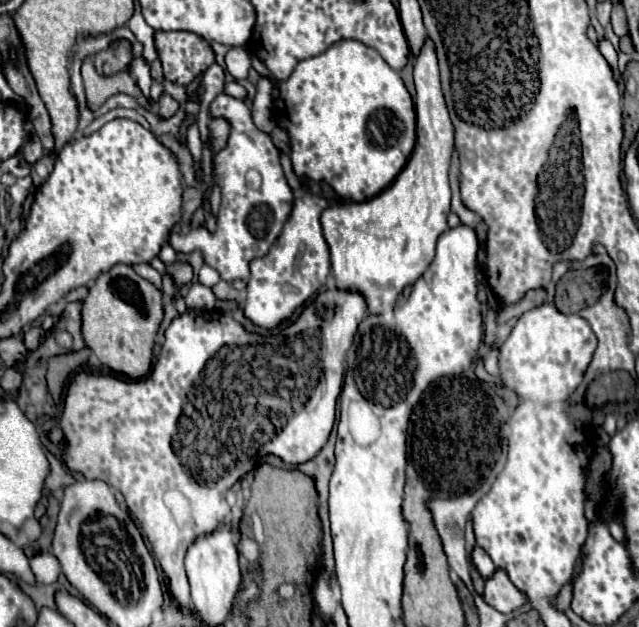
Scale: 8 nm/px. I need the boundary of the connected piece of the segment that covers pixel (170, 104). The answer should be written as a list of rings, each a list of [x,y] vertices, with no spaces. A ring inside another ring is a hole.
[[[161,93],[159,109],[161,109],[161,115],[163,115],[163,117],[171,117],[171,115],[179,109],[179,103],[177,103],[173,97],[169,97],[167,93]]]

